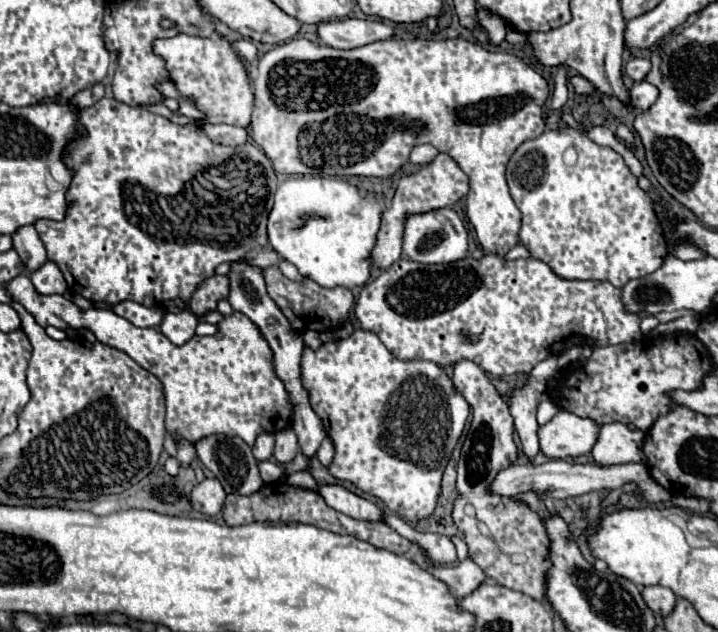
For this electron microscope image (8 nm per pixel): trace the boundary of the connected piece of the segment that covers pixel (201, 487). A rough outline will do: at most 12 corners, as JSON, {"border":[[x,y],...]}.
{"border":[[206,478],[190,494],[192,506],[208,516],[222,510],[226,492]]}

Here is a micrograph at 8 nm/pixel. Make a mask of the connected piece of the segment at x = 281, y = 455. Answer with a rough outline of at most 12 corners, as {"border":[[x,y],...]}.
{"border":[[292,428],[276,434],[274,458],[290,462],[298,452]]}

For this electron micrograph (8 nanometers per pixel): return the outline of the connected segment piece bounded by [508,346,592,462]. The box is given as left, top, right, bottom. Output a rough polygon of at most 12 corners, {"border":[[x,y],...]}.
{"border":[[572,346],[542,360],[524,388],[508,398],[532,462],[538,448],[536,404],[550,398],[560,368],[584,364],[590,346]]}

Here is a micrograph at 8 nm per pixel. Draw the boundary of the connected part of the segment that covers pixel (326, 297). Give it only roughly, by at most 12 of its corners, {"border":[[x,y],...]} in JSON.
{"border":[[264,270],[270,298],[294,332],[328,332],[350,320],[348,288],[294,282]]}

